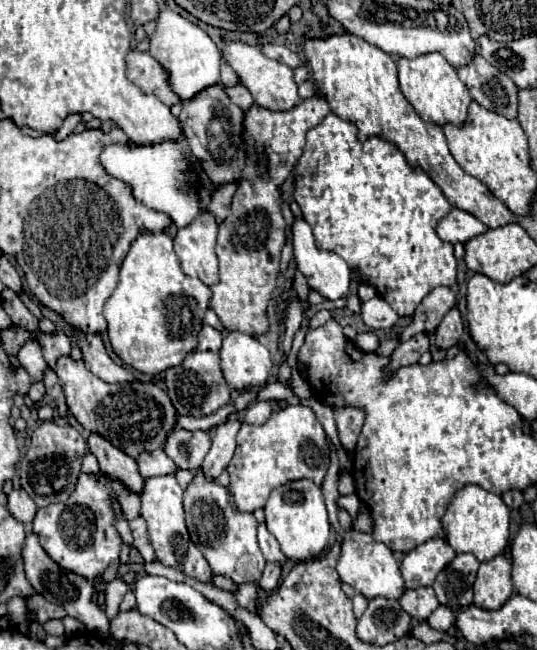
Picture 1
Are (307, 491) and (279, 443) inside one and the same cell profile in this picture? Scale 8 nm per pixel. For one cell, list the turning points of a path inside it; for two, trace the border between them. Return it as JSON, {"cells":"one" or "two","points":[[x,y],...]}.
{"cells":"two","points":[[264,509],[269,494],[281,484],[286,484],[293,480],[309,479],[313,480],[318,487],[321,487]]}

